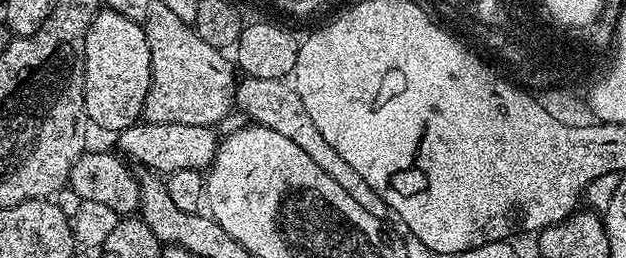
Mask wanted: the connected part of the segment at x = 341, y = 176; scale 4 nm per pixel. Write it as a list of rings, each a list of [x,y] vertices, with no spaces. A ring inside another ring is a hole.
[[[240,78],[235,89],[235,107],[241,114],[248,115],[252,124],[273,129],[273,133],[281,133],[281,137],[289,137],[293,145],[309,153],[309,157],[313,157],[313,161],[317,161],[317,165],[321,165],[321,169],[325,169],[325,173],[329,173],[329,177],[333,177],[333,181],[337,181],[337,185],[341,185],[341,189],[345,189],[345,193],[349,193],[349,197],[353,197],[361,209],[384,221],[392,218],[385,201],[381,201],[381,197],[377,197],[377,193],[365,185],[361,173],[357,173],[357,169],[353,169],[353,165],[349,165],[349,161],[345,161],[345,157],[341,157],[341,153],[337,153],[337,149],[325,141],[317,125],[313,125],[313,117],[305,113],[305,105],[290,82],[282,79]]]

